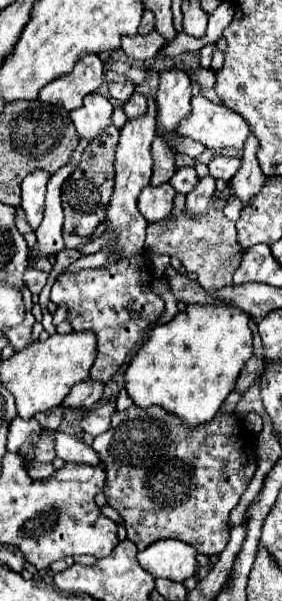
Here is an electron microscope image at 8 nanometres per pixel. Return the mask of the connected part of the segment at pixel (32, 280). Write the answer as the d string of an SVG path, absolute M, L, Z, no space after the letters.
M27 269L25 271L25 287L31 291L31 293L41 293L41 289L43 289L43 285L47 283L47 277L49 277L49 273L45 273L45 271L39 271L39 269Z

